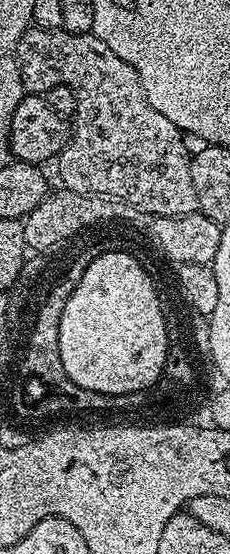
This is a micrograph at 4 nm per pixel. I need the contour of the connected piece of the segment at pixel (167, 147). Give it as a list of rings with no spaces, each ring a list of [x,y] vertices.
[[[31,25],[24,32],[24,36],[20,36],[16,57],[19,64],[18,71],[22,77],[23,91],[44,92],[61,82],[68,88],[74,90],[74,95],[76,96],[76,112],[72,119],[70,139],[56,159],[58,178],[62,181],[59,183],[65,189],[76,192],[77,194],[88,194],[96,198],[104,198],[113,200],[119,204],[134,206],[144,214],[155,214],[156,216],[168,216],[171,218],[172,216],[199,213],[198,201],[196,200],[196,188],[192,185],[192,168],[190,167],[192,150],[191,147],[186,147],[187,139],[184,137],[182,131],[176,128],[176,124],[172,124],[172,120],[168,120],[165,116],[160,116],[160,112],[156,112],[156,108],[152,108],[152,104],[148,104],[148,96],[144,96],[144,88],[140,84],[140,76],[132,68],[132,64],[120,60],[120,56],[116,56],[116,52],[112,52],[112,48],[108,48],[108,44],[104,44],[104,40],[100,40],[92,32],[89,34],[73,34],[63,29],[45,30],[39,26]]]

